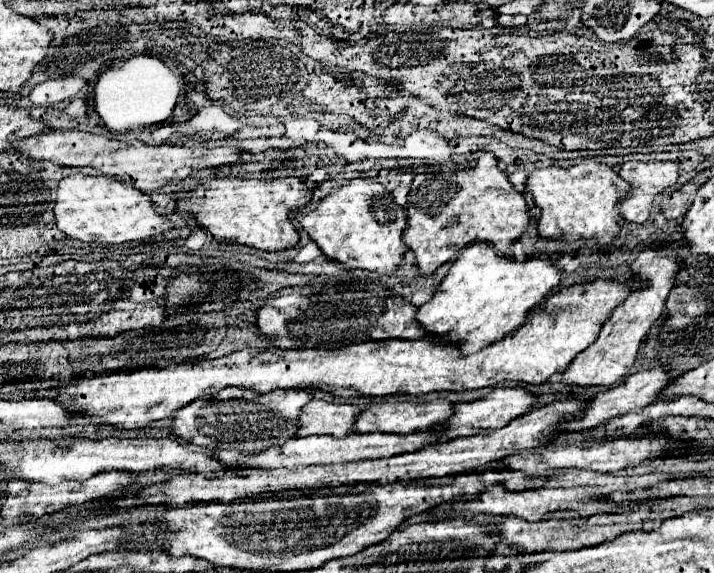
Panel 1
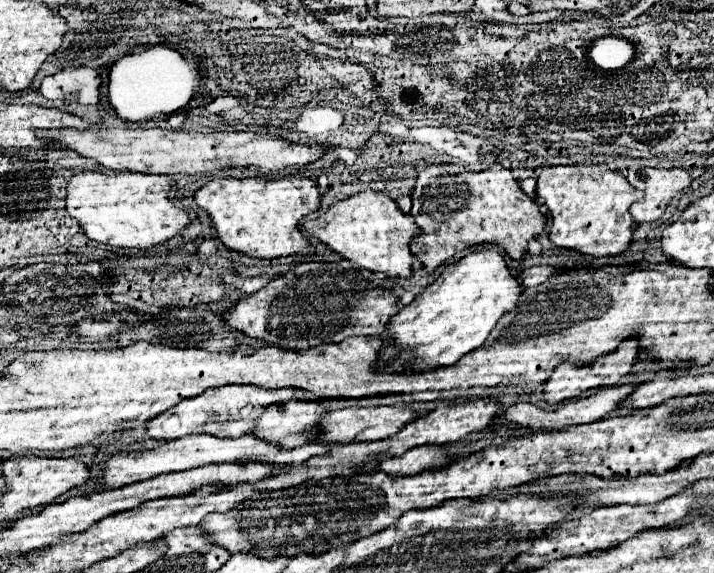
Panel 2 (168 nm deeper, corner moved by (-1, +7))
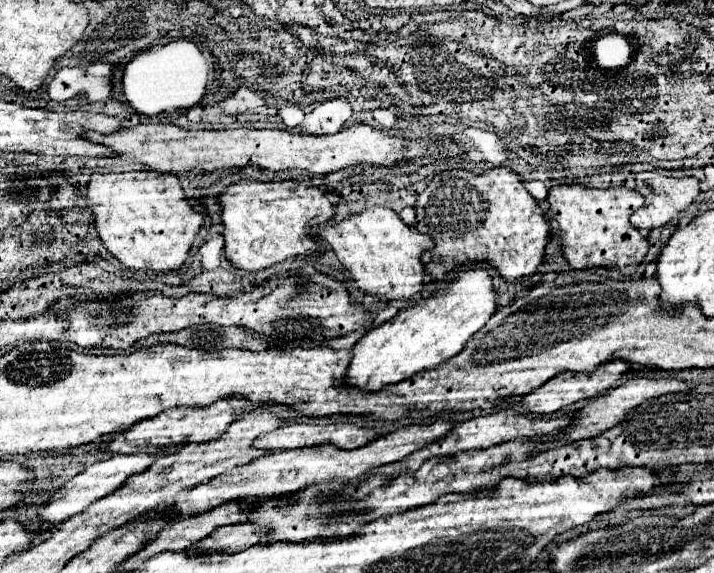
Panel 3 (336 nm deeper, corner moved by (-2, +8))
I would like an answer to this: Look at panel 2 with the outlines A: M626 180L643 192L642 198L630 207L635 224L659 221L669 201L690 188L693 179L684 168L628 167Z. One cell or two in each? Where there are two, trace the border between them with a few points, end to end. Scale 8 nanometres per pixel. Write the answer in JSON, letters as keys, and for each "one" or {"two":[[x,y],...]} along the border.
{"A":"one"}

